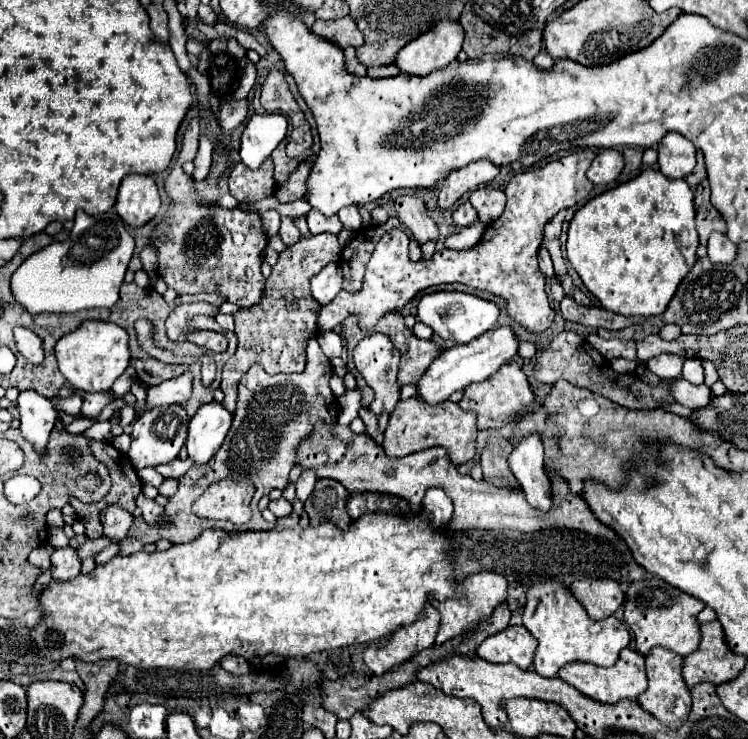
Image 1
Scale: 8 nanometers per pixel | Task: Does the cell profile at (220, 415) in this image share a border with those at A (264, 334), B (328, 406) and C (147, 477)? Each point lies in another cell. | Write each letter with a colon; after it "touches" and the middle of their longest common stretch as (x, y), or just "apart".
A: touches (226, 409)
B: touches (221, 444)
C: apart

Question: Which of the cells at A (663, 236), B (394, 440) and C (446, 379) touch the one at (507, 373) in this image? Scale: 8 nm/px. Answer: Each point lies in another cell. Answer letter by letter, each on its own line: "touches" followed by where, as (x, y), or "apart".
A: apart
B: touches (472, 412)
C: touches (489, 375)

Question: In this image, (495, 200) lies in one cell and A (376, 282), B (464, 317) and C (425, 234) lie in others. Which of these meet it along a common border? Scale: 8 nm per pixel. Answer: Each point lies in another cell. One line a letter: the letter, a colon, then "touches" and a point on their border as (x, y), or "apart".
A: touches (502, 211)
B: apart
C: apart

